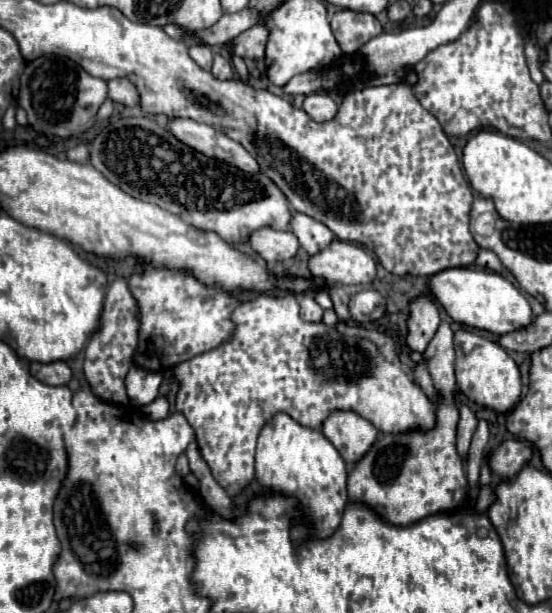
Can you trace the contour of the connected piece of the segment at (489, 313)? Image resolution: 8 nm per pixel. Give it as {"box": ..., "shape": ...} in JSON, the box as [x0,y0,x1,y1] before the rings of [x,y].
{"box":[429,267,533,335],"shape":[[[453,267],[431,277],[429,287],[433,297],[457,323],[491,331],[495,335],[505,335],[533,323],[533,311],[527,297],[501,273],[475,267]]]}

